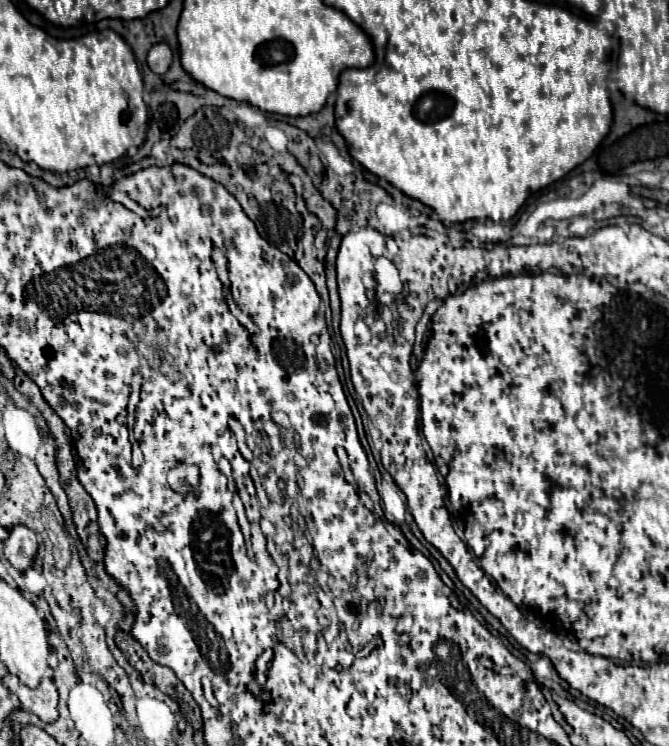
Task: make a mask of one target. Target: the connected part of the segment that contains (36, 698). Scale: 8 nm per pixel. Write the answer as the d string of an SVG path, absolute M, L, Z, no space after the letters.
M5 675L3 683L11 693L19 697L21 707L25 711L37 715L45 723L51 723L57 719L57 697L59 695L57 695L51 675L45 675L45 679L35 689L25 687L15 675Z

